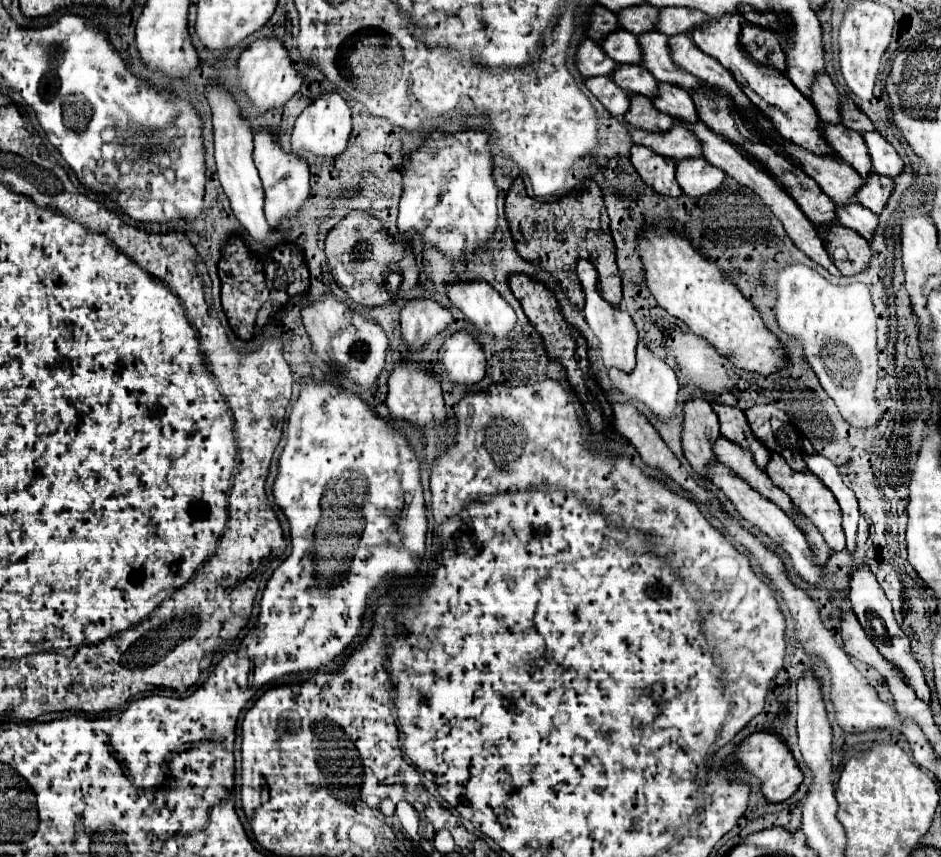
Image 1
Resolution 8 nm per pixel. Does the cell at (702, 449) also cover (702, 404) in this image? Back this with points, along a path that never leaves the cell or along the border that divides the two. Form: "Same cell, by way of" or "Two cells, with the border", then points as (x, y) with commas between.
Same cell, by way of (699, 427)

